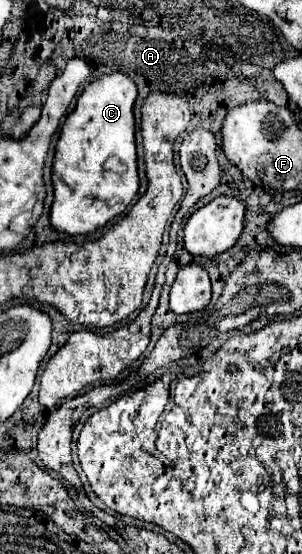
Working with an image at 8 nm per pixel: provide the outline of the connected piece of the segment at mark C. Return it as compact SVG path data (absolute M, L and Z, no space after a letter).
M115 72L91 82L79 96L75 110L67 116L53 162L55 200L51 206L51 224L59 232L71 236L91 234L119 216L135 198L139 190L133 116L135 100L135 82Z

